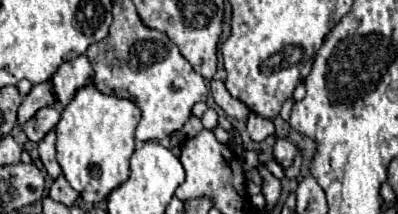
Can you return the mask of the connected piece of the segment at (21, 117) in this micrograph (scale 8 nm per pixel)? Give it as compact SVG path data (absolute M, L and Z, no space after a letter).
M52 81L34 85L32 91L28 93L28 97L22 101L22 105L20 105L20 109L18 109L18 123L24 125L28 119L32 119L32 117L36 115L38 109L48 107L48 105L58 105Z

